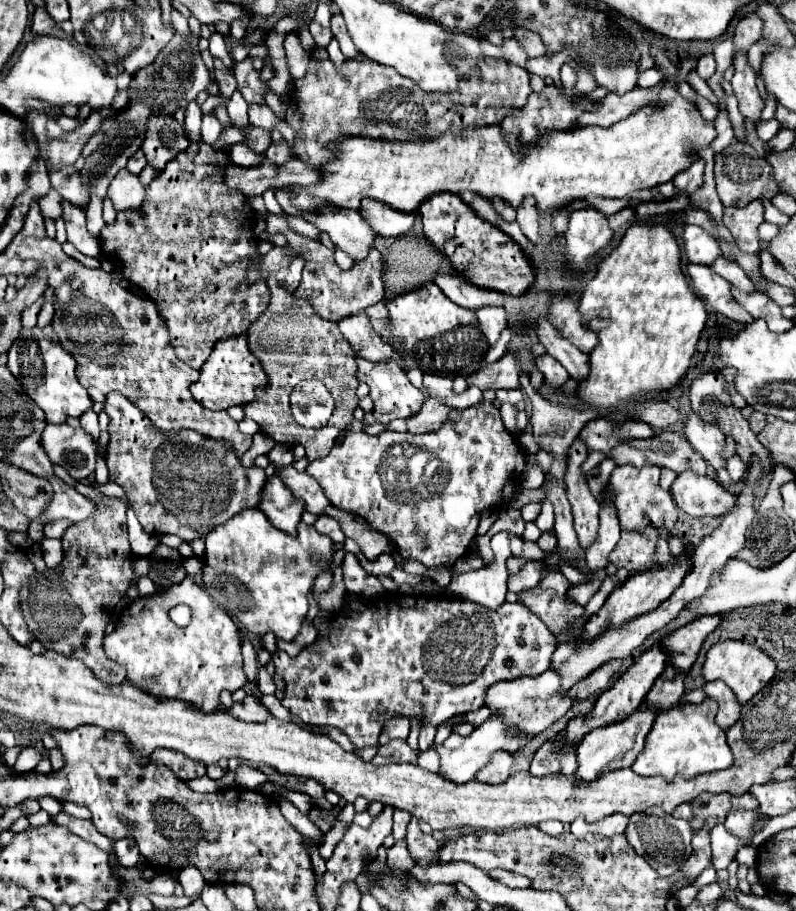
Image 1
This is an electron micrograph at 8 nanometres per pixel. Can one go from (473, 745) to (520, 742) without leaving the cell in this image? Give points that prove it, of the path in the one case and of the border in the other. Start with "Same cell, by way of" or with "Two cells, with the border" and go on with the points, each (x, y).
Same cell, by way of (496, 742)

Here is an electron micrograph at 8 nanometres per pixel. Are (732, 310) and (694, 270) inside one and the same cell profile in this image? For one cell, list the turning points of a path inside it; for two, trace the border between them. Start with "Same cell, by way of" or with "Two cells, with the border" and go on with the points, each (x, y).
Same cell, by way of (718, 304), (712, 299)

